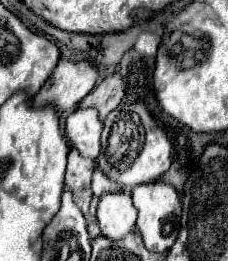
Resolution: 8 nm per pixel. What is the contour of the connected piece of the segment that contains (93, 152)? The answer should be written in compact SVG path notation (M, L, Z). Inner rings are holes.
M77 109L73 111L65 121L65 133L69 143L79 149L85 157L97 159L101 151L101 133L103 133L103 121L95 109Z

